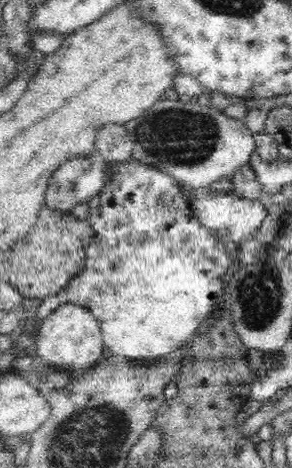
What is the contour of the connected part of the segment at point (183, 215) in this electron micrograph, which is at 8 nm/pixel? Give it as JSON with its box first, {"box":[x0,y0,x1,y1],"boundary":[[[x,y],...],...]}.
{"box":[65,157,232,359],"boundary":[[[132,157],[122,162],[112,162],[110,169],[114,174],[104,188],[88,201],[88,219],[93,224],[94,238],[91,249],[87,251],[87,265],[73,281],[65,287],[66,296],[70,303],[87,308],[93,317],[99,321],[103,334],[103,341],[108,354],[114,354],[122,359],[157,359],[165,356],[171,351],[177,351],[183,343],[187,342],[202,325],[203,321],[211,315],[217,299],[223,295],[224,276],[230,269],[232,259],[226,251],[226,244],[215,232],[204,228],[199,224],[195,212],[185,202],[185,188],[173,179],[170,175],[163,173],[153,166],[145,165]]]}

